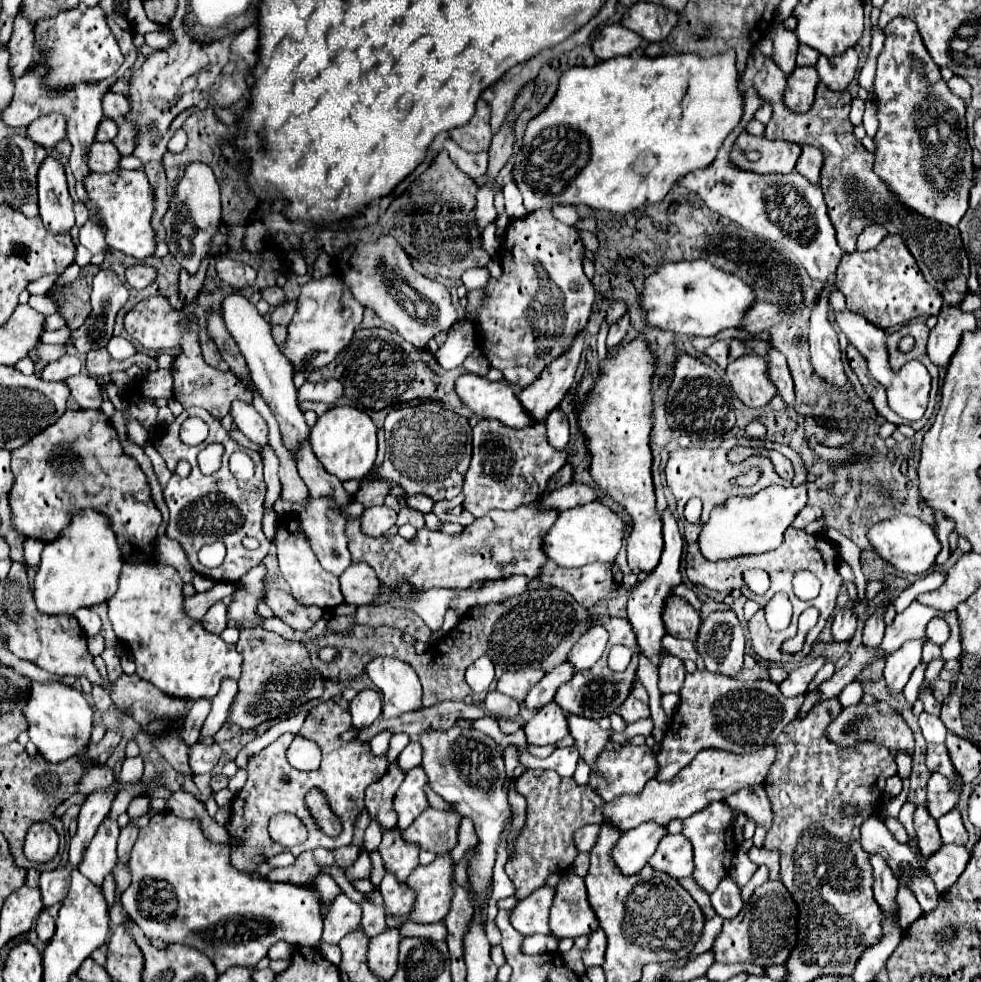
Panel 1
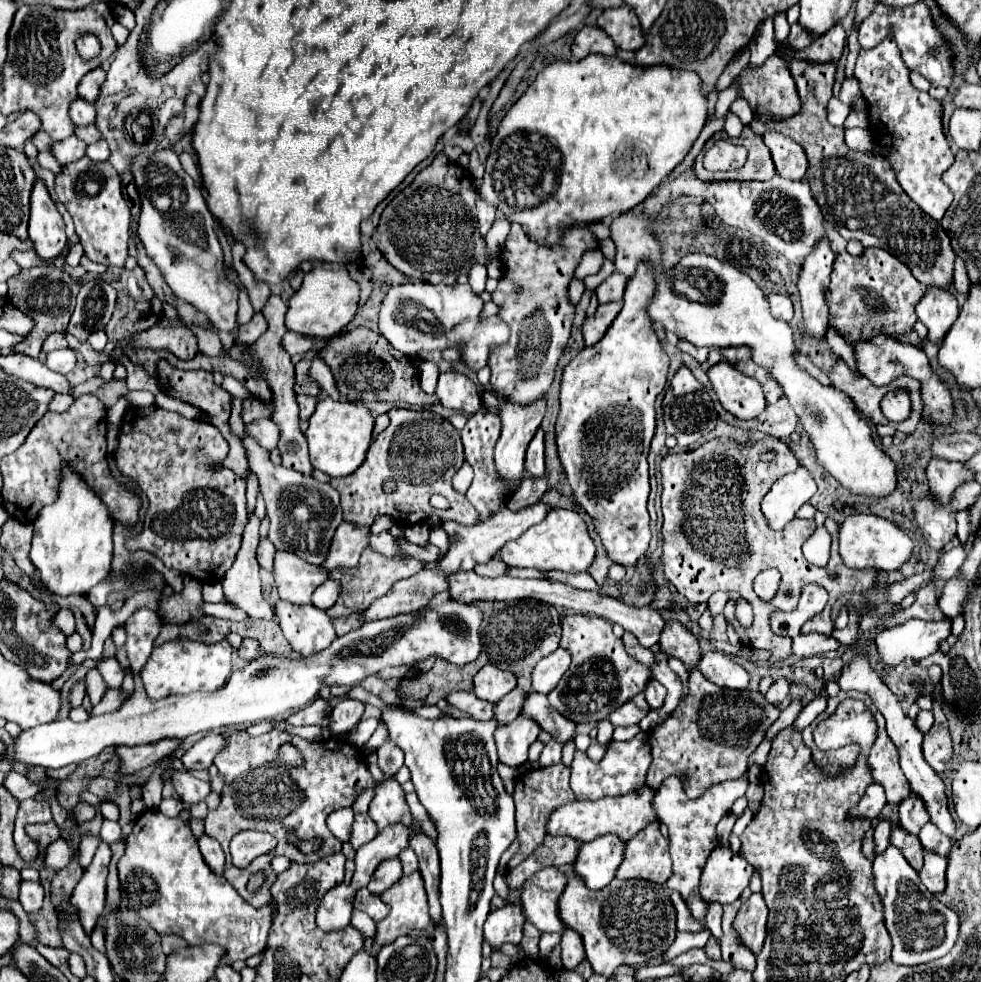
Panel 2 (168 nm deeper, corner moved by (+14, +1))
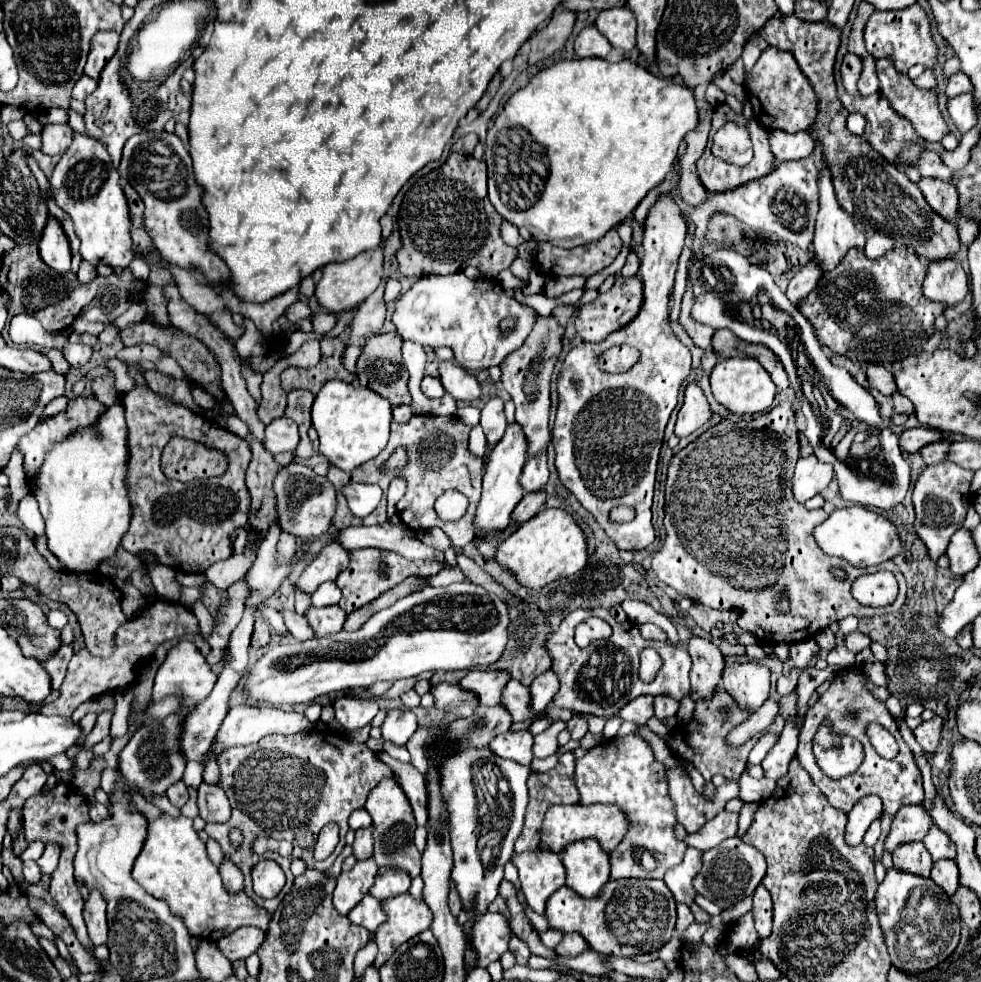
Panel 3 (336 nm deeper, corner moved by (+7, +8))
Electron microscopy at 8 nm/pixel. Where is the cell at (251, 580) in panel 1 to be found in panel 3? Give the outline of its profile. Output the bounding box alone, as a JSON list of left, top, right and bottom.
[280,610,314,640]

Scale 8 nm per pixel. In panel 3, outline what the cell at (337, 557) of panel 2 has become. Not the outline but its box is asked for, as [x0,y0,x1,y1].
[296,540,350,594]

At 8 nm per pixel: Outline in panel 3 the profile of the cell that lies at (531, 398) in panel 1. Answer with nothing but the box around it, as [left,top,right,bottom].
[476,422,528,532]

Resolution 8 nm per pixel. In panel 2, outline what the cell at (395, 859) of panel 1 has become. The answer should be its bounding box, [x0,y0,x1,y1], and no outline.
[367,859,401,895]

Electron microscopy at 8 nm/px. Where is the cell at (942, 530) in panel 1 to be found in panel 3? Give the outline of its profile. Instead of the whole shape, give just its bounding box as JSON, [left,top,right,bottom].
[920,442,950,464]

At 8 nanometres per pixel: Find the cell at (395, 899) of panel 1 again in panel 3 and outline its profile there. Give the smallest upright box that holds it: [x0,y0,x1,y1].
[348,894,386,932]

